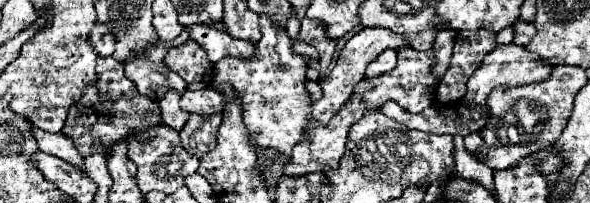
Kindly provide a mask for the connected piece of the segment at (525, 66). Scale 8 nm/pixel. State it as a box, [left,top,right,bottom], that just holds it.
[464,43,554,111]

